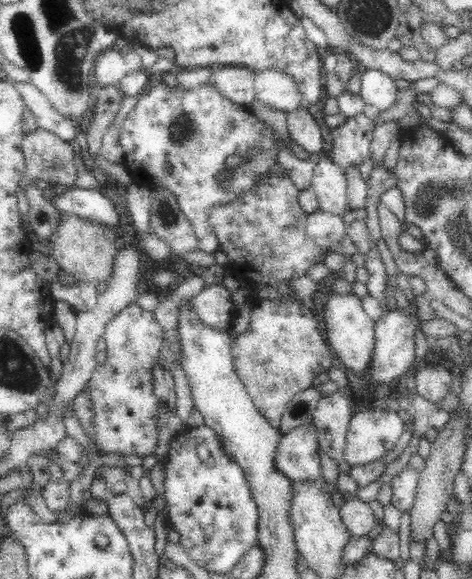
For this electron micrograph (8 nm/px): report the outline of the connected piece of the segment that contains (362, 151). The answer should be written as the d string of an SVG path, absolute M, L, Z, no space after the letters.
M365 113L347 117L342 125L329 129L330 148L324 154L347 178L349 168L358 169L368 160L374 131L375 120Z

